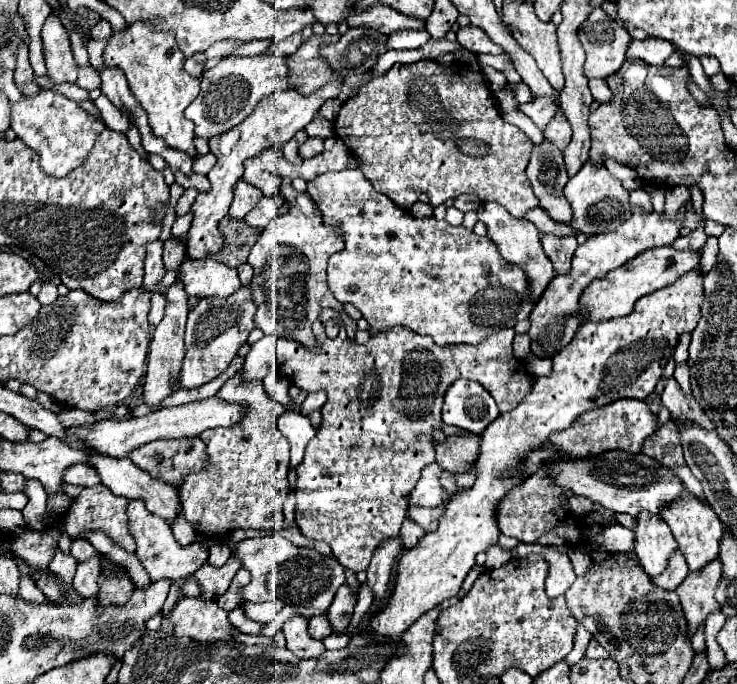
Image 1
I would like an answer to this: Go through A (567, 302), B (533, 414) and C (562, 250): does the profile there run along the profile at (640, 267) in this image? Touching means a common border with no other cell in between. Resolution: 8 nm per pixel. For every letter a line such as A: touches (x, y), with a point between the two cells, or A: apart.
A: touches (610, 271)
B: touches (638, 299)
C: apart

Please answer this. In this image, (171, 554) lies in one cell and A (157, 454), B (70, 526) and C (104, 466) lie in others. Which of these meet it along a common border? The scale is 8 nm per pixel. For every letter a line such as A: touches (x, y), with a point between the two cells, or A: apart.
A: apart
B: touches (128, 527)
C: touches (150, 511)

